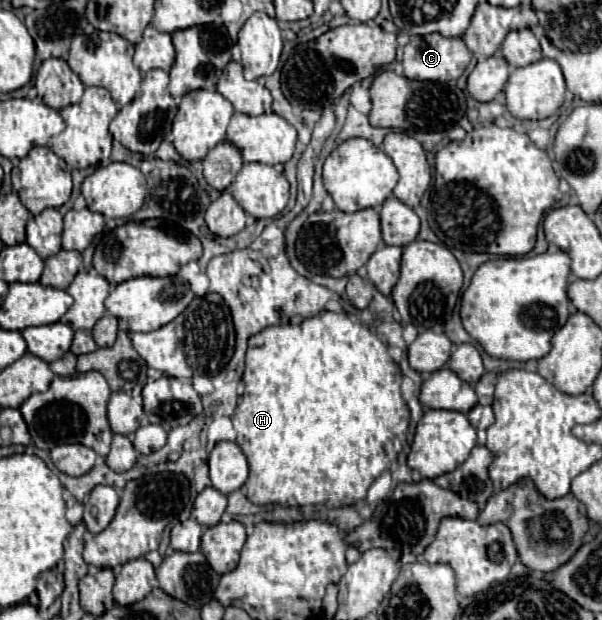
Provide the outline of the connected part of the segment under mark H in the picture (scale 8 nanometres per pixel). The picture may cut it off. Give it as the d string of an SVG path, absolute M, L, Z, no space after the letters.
M322 311L320 315L308 317L302 323L280 323L262 329L260 333L252 335L248 339L248 351L246 351L246 367L244 367L244 393L240 397L240 403L234 413L234 429L238 431L236 443L244 451L250 463L250 477L246 481L248 489L248 499L256 505L268 505L268 503L278 503L278 505L292 505L292 497L298 505L326 505L326 507L340 507L344 503L352 505L356 501L362 501L366 497L368 487L372 481L386 469L390 469L392 461L396 461L398 454L406 444L407 430L410 421L410 413L402 393L400 393L400 383L402 375L396 363L388 355L386 343L368 327L352 321L346 313L330 313Z

